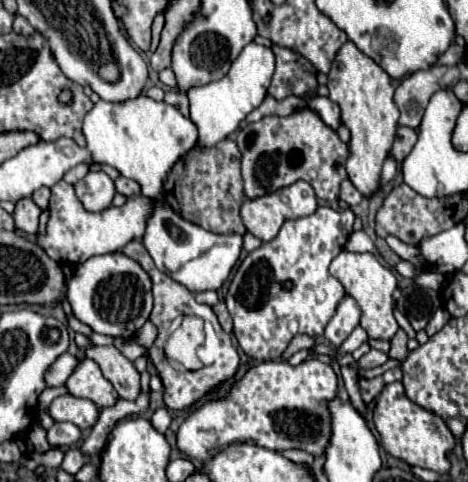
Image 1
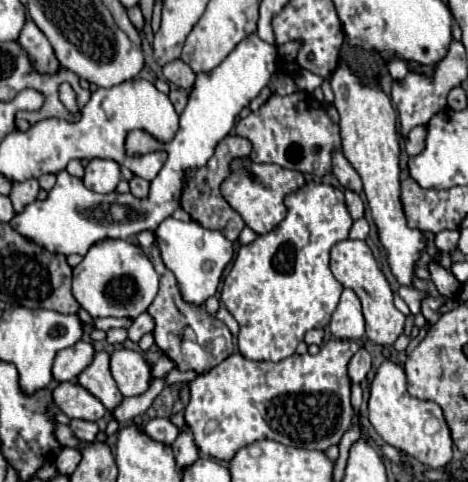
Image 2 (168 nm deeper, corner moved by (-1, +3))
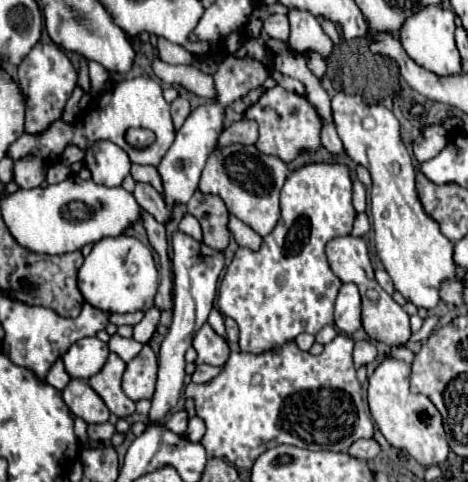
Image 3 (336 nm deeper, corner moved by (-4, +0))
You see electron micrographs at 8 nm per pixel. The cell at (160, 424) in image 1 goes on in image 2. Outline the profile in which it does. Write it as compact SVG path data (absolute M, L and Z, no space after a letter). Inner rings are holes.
M152 418L146 426L144 426L144 434L150 436L156 442L164 442L164 444L172 444L178 436L178 428L168 420L168 418Z

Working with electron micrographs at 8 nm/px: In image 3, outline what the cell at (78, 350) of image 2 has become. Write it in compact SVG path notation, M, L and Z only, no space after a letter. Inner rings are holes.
M85 337L71 345L61 359L71 379L89 379L103 367L107 355L109 347L103 341L99 341L97 337Z

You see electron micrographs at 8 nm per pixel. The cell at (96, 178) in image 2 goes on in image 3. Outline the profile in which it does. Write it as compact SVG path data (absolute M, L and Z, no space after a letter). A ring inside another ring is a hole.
M109 141L95 143L91 149L87 149L85 165L91 171L91 179L97 185L107 187L119 187L131 169L127 153Z

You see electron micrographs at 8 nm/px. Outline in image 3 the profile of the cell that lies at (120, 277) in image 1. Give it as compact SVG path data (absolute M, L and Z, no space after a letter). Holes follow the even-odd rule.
M119 235L97 241L79 269L79 291L83 299L105 313L135 313L153 307L157 293L157 267L151 249L135 237Z

